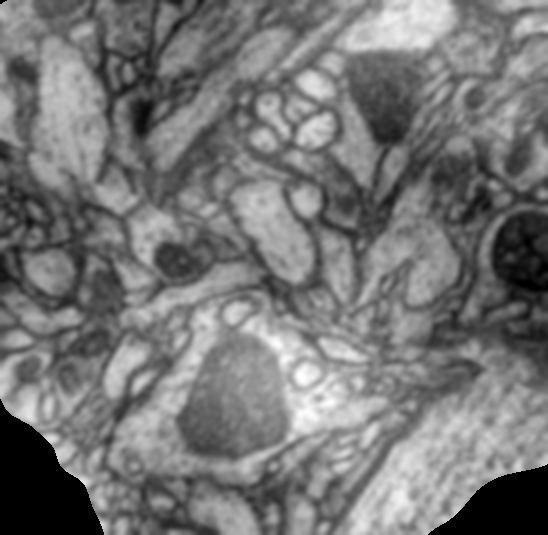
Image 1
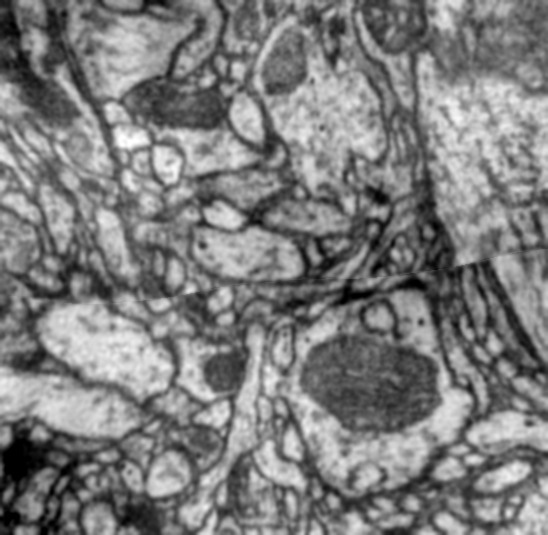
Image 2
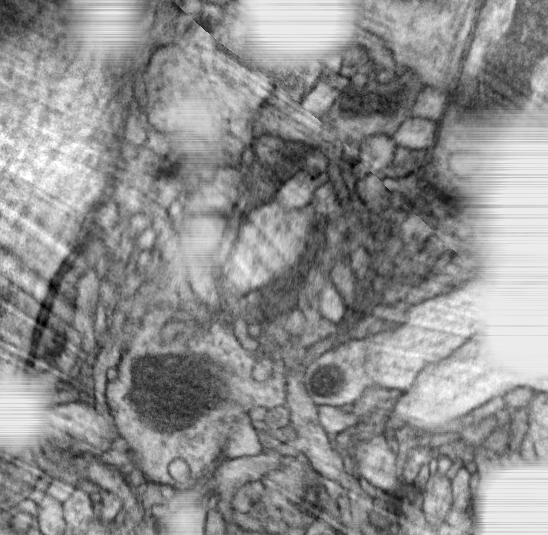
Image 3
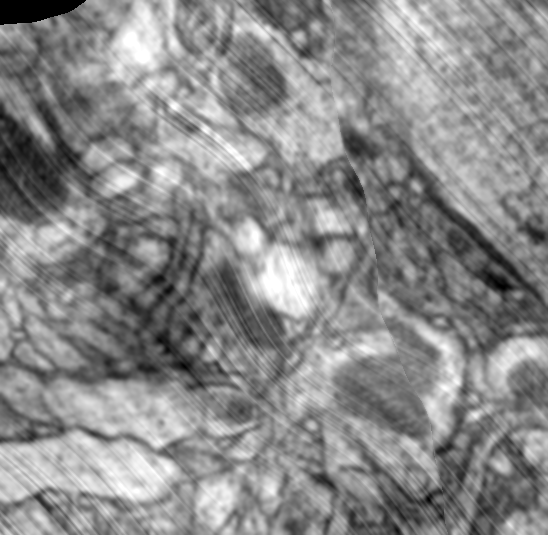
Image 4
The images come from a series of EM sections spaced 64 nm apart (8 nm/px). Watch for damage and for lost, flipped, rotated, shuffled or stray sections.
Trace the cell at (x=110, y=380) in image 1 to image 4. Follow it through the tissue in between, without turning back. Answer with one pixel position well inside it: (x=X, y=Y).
(x=362, y=484)

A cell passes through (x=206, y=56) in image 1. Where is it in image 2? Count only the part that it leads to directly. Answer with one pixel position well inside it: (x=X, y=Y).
(x=59, y=212)

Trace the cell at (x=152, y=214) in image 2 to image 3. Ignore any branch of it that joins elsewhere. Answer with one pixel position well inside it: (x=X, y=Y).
(x=372, y=188)

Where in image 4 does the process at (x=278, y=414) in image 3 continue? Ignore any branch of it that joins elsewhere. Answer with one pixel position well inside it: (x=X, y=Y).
(x=305, y=437)

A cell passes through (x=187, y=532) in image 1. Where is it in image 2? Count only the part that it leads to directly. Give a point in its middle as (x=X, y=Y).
(x=514, y=473)

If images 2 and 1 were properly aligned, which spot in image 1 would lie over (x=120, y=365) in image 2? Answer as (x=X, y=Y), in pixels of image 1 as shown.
(x=68, y=146)

